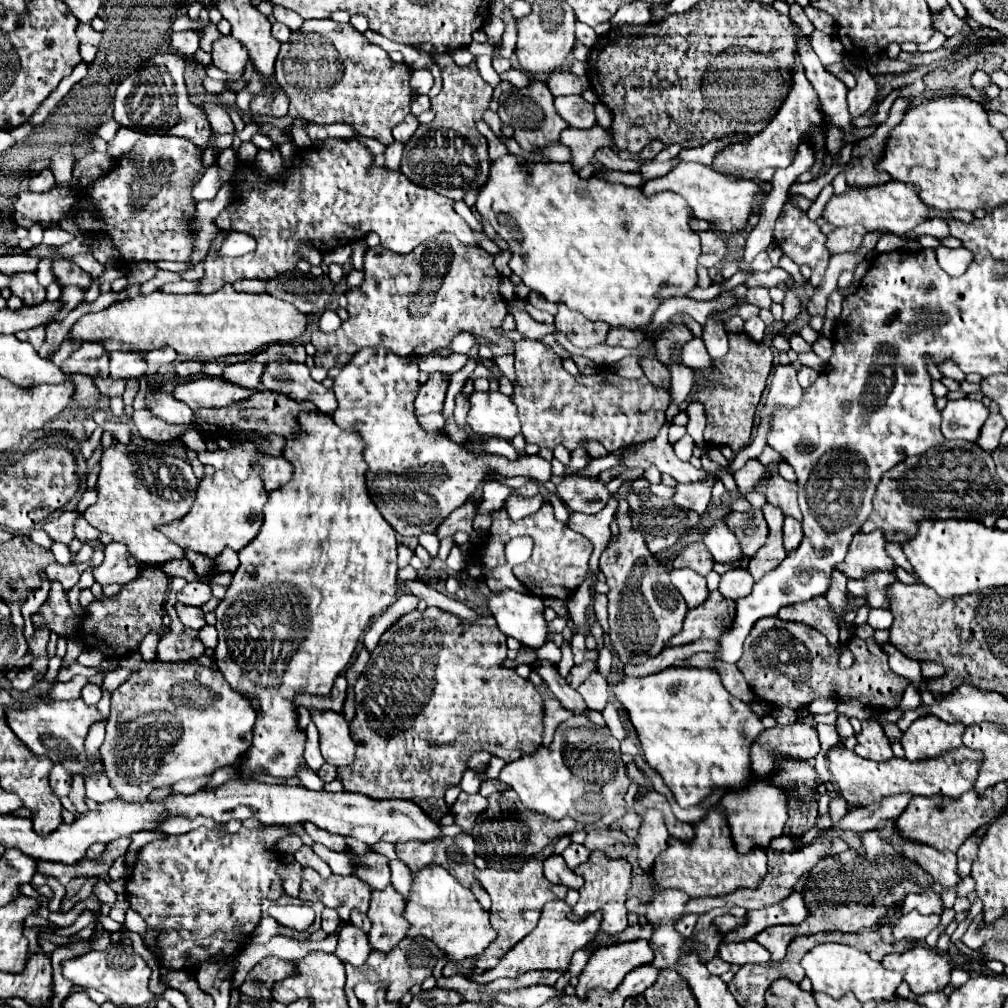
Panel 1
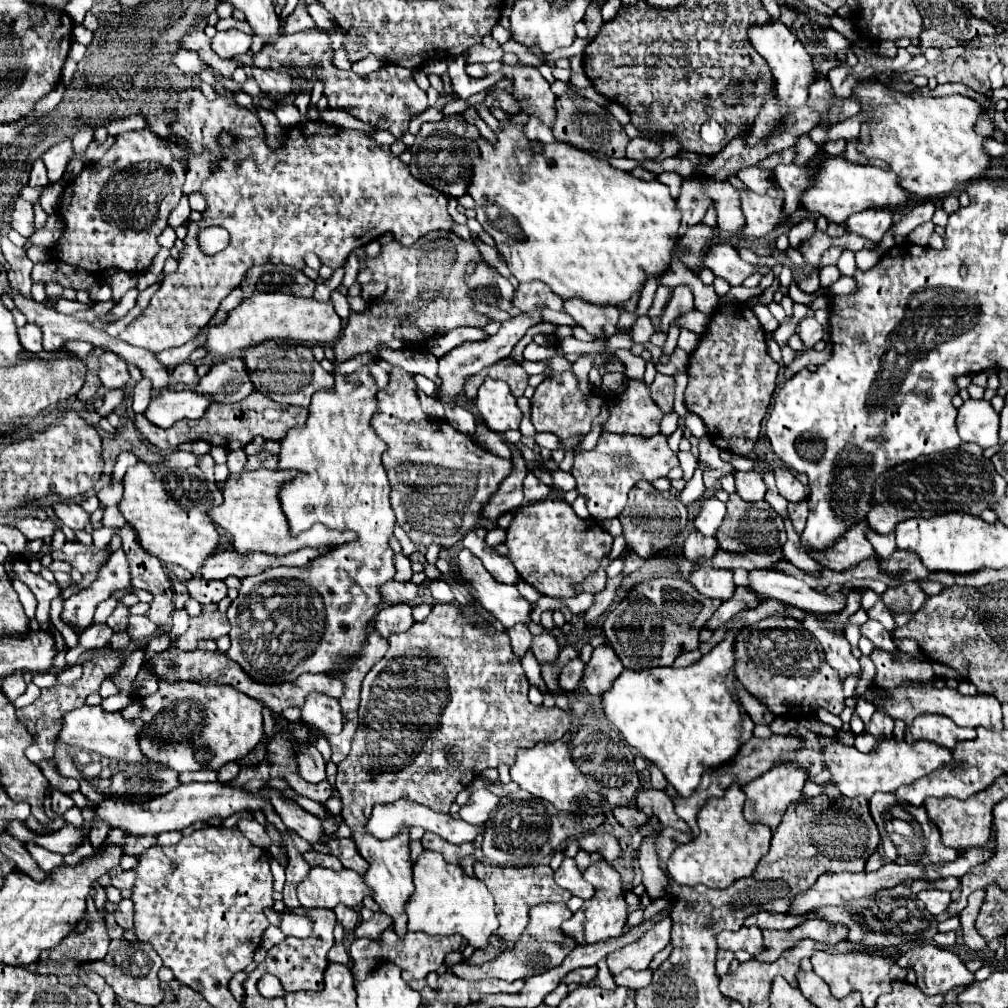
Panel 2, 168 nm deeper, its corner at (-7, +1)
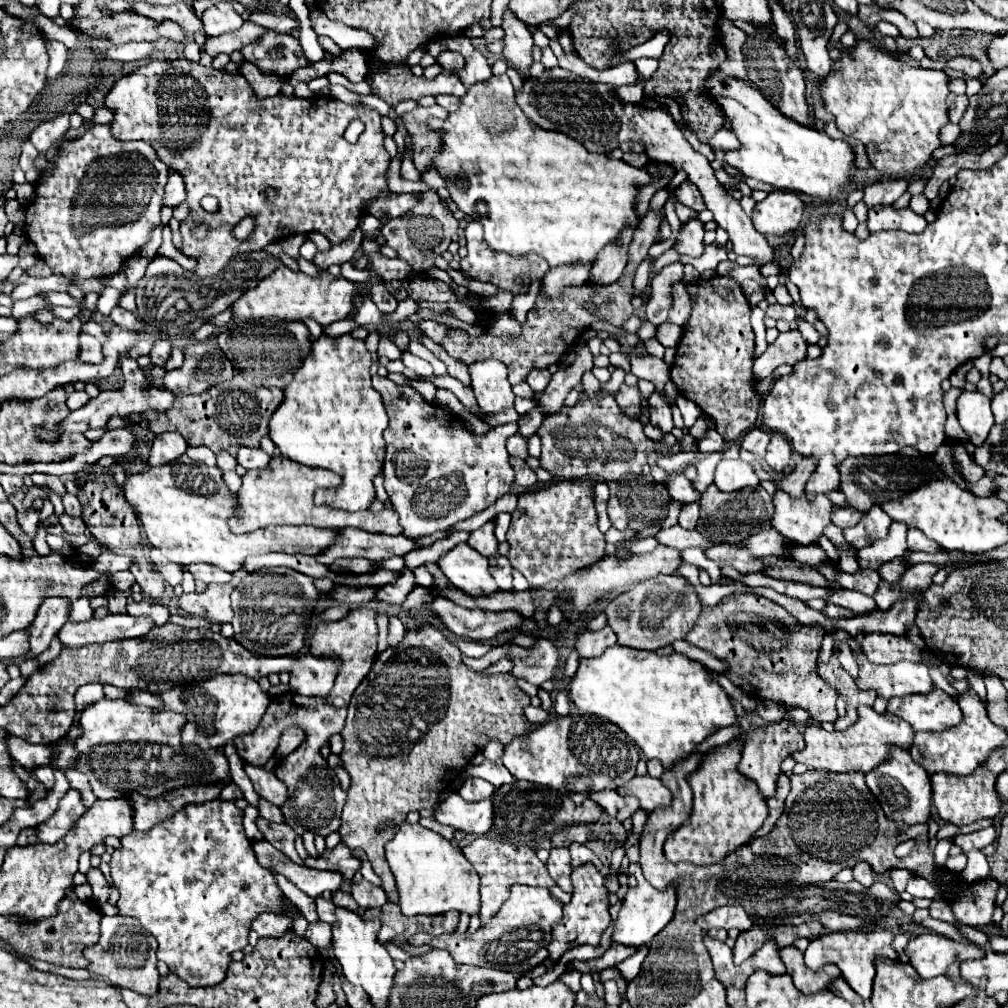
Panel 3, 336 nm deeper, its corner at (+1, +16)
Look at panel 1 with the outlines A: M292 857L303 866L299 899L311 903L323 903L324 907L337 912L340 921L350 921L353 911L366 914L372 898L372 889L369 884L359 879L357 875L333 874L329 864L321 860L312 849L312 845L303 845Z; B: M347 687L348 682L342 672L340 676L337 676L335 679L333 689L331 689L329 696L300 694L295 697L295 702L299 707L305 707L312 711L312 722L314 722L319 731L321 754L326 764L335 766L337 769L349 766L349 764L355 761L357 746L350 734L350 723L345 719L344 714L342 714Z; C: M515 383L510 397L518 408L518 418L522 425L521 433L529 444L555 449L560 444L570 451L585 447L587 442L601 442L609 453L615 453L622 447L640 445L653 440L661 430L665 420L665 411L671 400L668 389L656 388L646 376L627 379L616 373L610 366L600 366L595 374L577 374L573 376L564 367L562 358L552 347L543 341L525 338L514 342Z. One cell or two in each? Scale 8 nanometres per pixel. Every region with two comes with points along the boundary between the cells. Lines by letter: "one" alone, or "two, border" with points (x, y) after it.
A: two, border (304, 867), (312, 867), (325, 878), (332, 875)
B: two, border (311, 710), (316, 708), (341, 713)
C: one

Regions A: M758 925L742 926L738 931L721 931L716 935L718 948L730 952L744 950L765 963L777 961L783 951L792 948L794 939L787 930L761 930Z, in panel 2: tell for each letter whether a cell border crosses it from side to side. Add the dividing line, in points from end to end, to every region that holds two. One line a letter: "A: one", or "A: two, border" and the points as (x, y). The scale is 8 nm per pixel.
A: two, border (763, 930), (763, 948), (754, 956)

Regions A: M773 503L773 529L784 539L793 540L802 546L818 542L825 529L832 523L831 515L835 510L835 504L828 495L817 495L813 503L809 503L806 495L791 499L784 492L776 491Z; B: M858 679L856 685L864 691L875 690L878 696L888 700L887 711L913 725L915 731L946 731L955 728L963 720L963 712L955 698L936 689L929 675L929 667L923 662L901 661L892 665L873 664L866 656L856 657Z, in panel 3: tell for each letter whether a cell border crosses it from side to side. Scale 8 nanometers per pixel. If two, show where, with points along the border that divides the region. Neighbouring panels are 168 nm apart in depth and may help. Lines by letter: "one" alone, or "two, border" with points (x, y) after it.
A: one
B: two, border (936, 689), (927, 694), (906, 694), (891, 697), (888, 700)

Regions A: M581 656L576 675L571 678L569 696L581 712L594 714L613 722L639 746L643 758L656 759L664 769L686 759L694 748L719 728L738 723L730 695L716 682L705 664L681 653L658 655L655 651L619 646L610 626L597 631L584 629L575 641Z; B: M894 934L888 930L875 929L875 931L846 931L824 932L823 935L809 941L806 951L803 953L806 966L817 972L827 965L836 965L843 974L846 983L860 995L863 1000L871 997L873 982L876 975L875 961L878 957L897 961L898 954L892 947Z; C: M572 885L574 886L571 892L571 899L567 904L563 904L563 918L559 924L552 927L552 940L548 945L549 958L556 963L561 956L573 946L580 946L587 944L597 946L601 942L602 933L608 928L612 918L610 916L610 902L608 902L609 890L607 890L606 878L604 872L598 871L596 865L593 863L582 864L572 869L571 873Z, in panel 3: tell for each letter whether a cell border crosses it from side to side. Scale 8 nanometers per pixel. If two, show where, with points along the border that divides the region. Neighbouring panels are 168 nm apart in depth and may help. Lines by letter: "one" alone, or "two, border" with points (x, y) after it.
A: two, border (616, 643), (610, 645), (597, 656), (581, 658)
B: one
C: one

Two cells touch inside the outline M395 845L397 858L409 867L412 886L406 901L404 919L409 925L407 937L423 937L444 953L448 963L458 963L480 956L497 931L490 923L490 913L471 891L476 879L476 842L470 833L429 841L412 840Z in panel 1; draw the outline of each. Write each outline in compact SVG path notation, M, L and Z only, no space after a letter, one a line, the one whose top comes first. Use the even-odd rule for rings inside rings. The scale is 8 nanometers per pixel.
M461 832L461 834L457 834L453 838L443 836L440 839L429 841L412 840L394 845L397 858L409 867L413 878L423 868L429 865L436 865L447 870L447 873L451 874L464 888L471 890L473 884L479 883L475 874L475 871L478 869L475 867L475 858L478 857L476 854L476 842L474 836L471 836L470 833Z
M429 865L423 868L412 879L404 909L404 919L409 925L407 937L423 937L431 941L442 950L448 963L480 956L495 941L497 931L490 923L490 913L475 897L442 867Z

